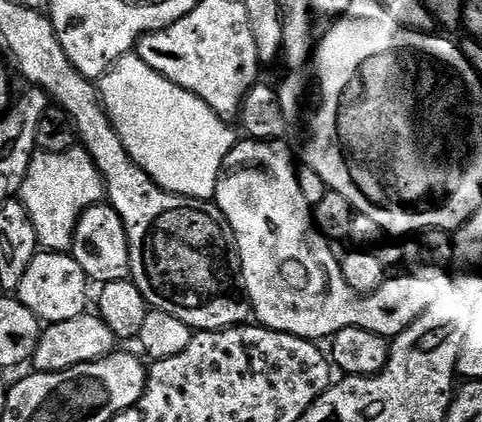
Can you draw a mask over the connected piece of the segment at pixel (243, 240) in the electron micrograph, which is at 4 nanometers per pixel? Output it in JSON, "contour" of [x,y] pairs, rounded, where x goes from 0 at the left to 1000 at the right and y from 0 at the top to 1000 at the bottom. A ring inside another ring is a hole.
{"contour":[[[517,329],[504,336],[504,344],[502,336],[488,341],[465,377],[440,476],[442,483],[452,483],[452,495],[461,502],[459,521],[481,564],[483,588],[485,581],[494,588],[490,628],[492,635],[494,628],[502,635],[498,685],[515,716],[517,739],[519,732],[527,739],[525,758],[541,777],[560,780],[566,789],[595,789],[602,799],[620,799],[629,813],[660,808],[666,799],[685,803],[695,789],[728,775],[753,780],[772,796],[815,803],[846,775],[855,775],[855,765],[871,756],[888,720],[882,690],[859,671],[795,664],[774,694],[753,701],[739,723],[726,713],[707,713],[685,687],[687,659],[658,621],[647,571],[641,571],[647,524],[639,512],[639,488],[622,462],[612,393],[602,393],[600,377],[581,355],[566,353],[566,341]]]}

